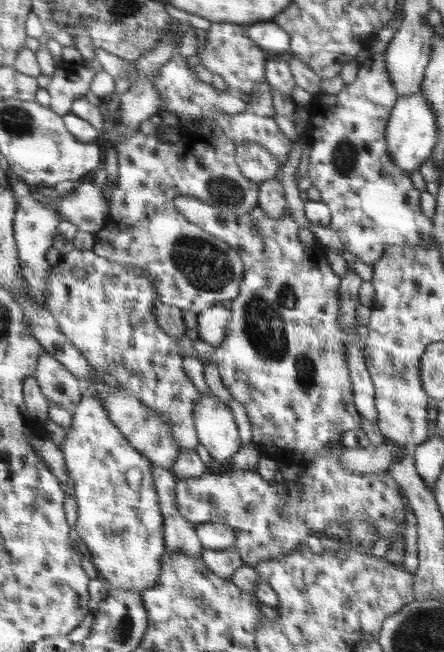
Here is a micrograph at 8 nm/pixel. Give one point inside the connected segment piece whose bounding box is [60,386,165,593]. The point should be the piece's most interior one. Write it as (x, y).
(122, 528)

